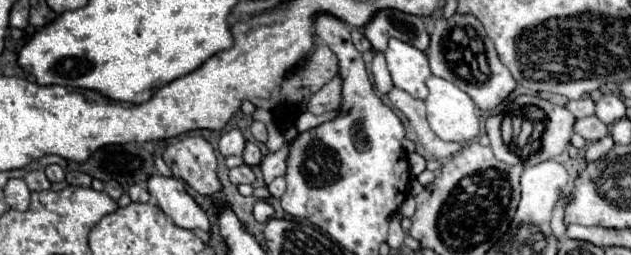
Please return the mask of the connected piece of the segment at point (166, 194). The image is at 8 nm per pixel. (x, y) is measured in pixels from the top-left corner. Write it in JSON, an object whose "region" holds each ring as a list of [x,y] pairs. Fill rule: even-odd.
{"region":[[[153,173],[147,179],[149,193],[157,199],[157,207],[183,229],[203,229],[209,233],[209,219],[205,211],[185,191],[185,183],[175,177]]]}

